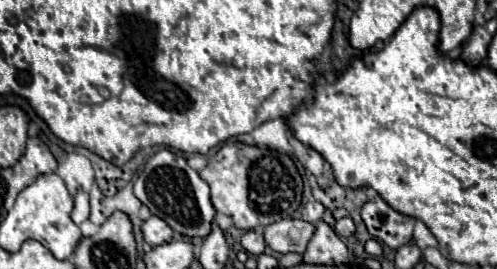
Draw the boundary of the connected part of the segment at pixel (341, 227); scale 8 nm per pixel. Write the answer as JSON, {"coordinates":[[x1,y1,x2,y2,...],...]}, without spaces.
{"coordinates":[[350,217,338,219,338,221,336,221,336,233,338,233,340,237,350,237,350,235,354,235,354,223,352,223,352,219,350,219]]}

